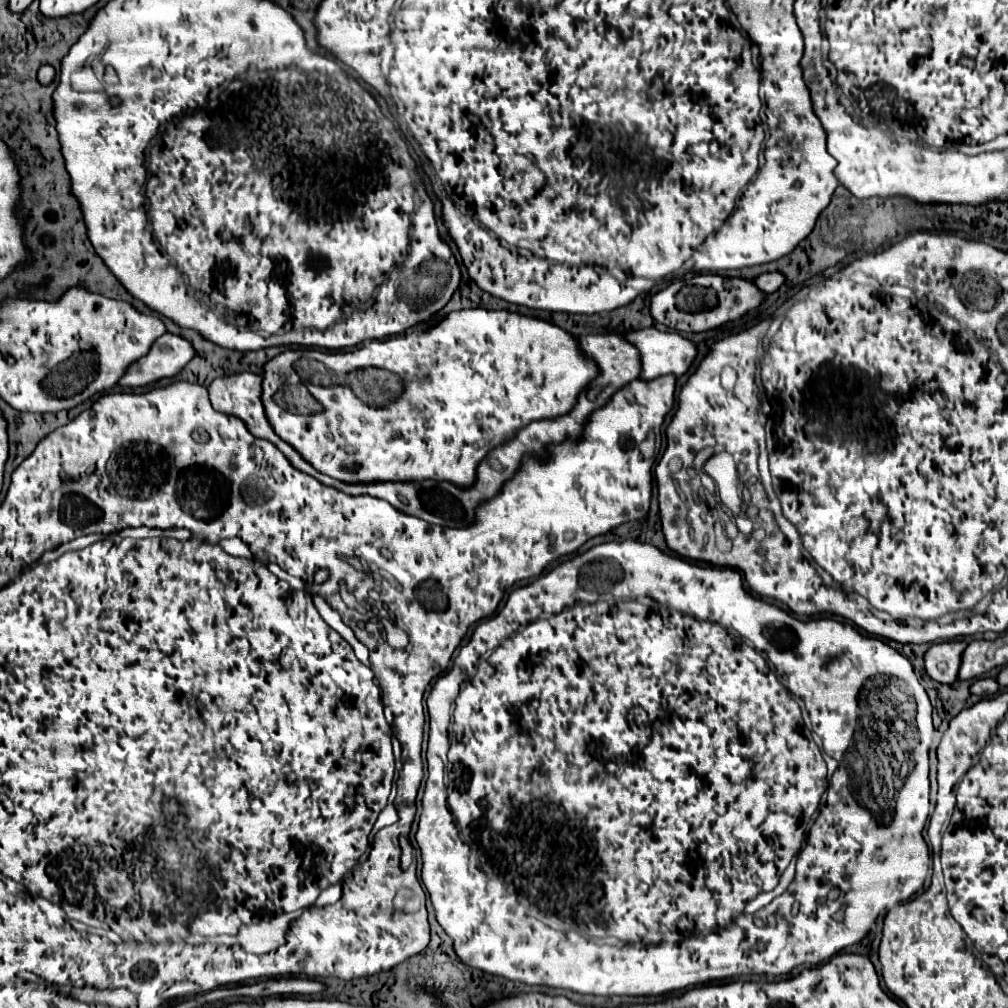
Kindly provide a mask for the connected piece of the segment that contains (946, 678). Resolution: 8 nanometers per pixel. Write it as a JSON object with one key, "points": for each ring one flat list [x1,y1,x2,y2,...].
{"points":[[960,640,932,644,924,654,924,666,928,676,940,684,956,682,964,648,966,648,966,642,960,642]]}

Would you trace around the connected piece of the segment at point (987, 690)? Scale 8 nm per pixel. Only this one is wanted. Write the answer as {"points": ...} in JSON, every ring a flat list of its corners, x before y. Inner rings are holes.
{"points":[[980,678,970,686,970,692,974,696,992,696,992,694,1000,692,1000,686,994,678]]}

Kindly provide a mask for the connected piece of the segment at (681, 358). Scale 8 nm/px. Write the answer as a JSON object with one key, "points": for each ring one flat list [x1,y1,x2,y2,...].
{"points":[[644,328,628,332,624,338,640,352,640,380,654,380,666,374,682,376,696,358,696,346,678,332]]}

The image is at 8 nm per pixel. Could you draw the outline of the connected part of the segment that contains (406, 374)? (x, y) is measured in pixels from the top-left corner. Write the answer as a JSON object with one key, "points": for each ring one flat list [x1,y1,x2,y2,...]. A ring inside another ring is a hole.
{"points":[[476,308,450,312,438,326,408,330,388,340,374,340,374,344,356,352,330,354,306,348,286,350,264,366,262,402,276,434,292,444,316,470,336,480,372,482,432,478,452,480,452,484,464,488,474,484,476,466,492,448,512,438,518,428,524,428,532,420,568,414,576,404,576,396,584,390,584,384,596,374,598,368,582,358,578,342,562,328,506,310],[370,366,382,368,384,380,392,380,392,388,396,388,396,392,388,392,388,400,382,400,382,408,362,404,352,394,350,386,346,386,346,376,350,372],[284,386,306,386,324,410,312,416,290,414,278,398]]}

